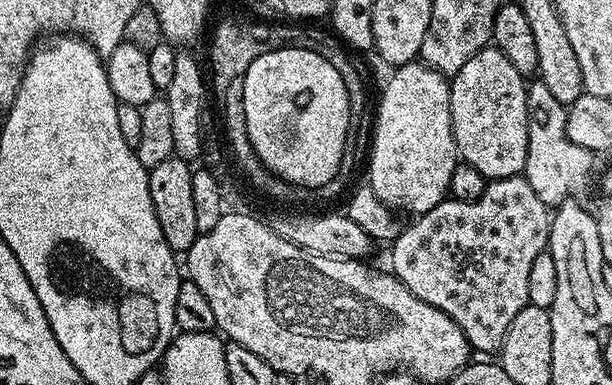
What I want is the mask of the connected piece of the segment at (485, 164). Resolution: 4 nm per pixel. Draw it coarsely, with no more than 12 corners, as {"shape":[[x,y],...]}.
{"shape":[[492,45],[449,82],[460,160],[524,174],[527,81]]}

